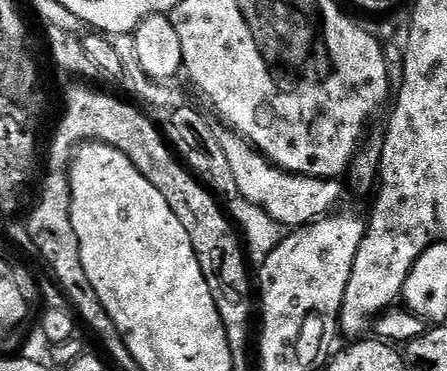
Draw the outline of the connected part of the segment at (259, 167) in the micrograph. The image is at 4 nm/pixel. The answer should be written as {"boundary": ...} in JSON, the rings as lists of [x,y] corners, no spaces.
{"boundary":[[[232,134],[229,137],[224,140],[226,162],[230,162],[230,174],[234,174],[234,182],[238,182],[238,190],[250,203],[261,208],[267,216],[277,220],[281,226],[295,230],[329,215],[335,209],[332,207],[339,202],[345,188],[339,179],[298,176],[295,172],[286,172],[264,157],[257,148],[252,147],[243,136]]]}

